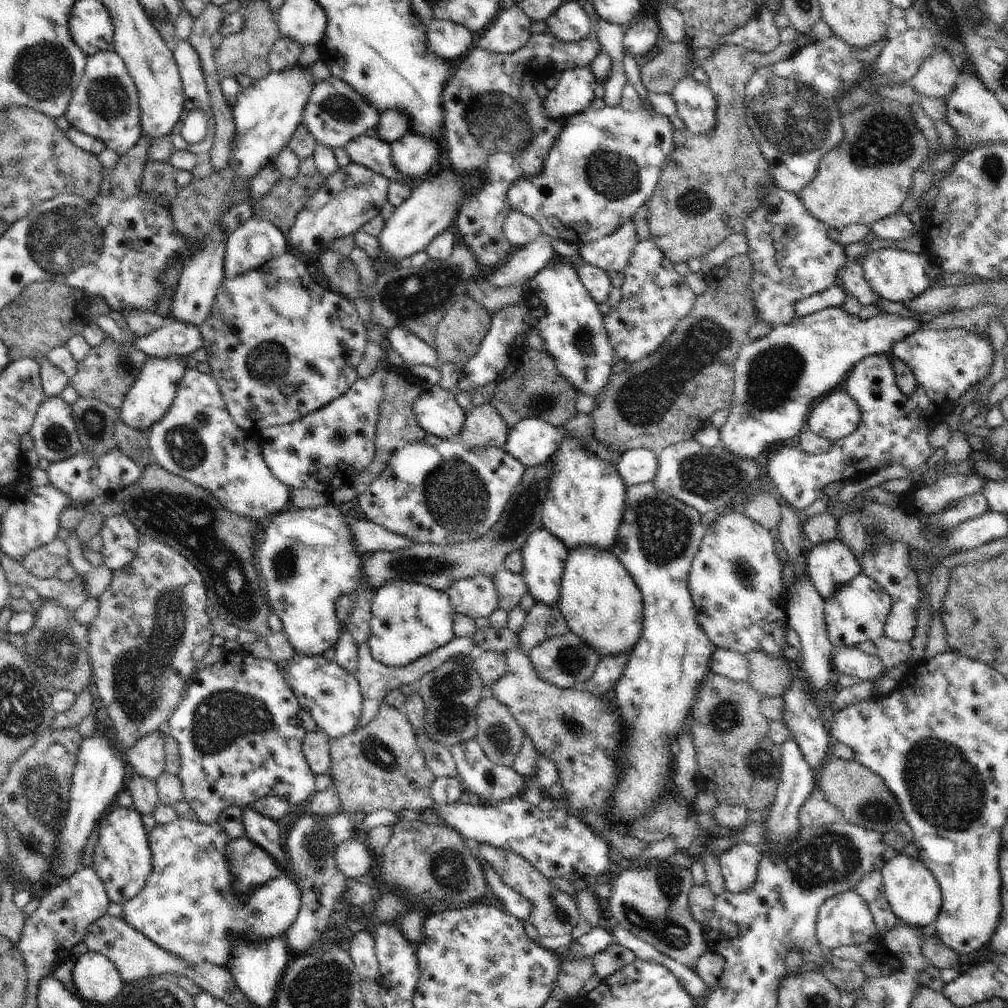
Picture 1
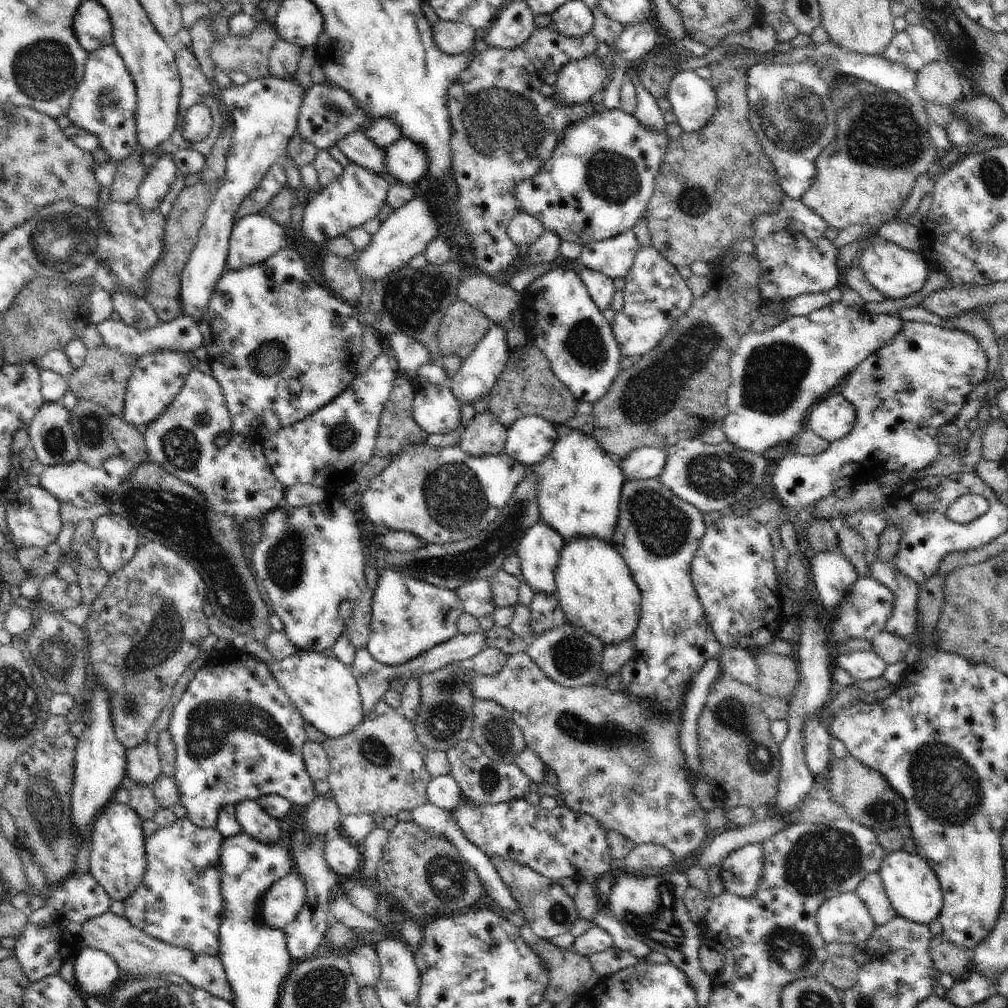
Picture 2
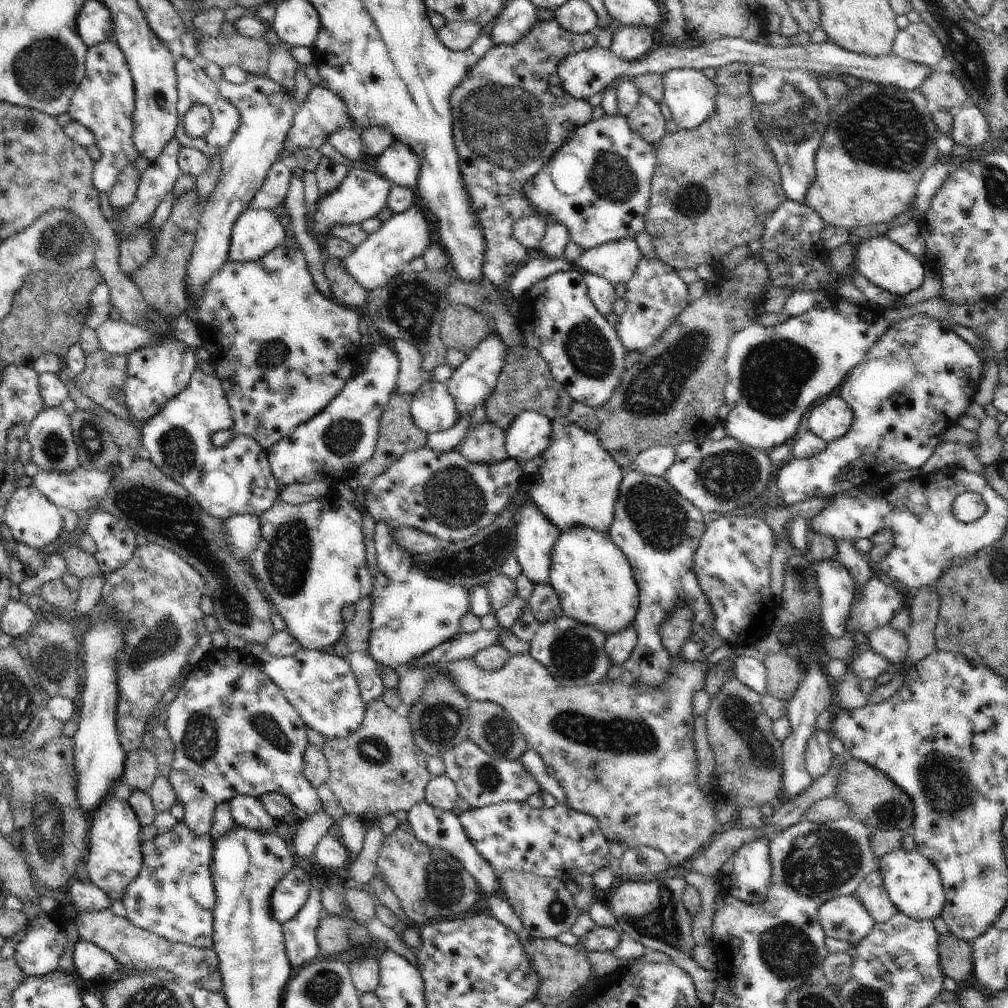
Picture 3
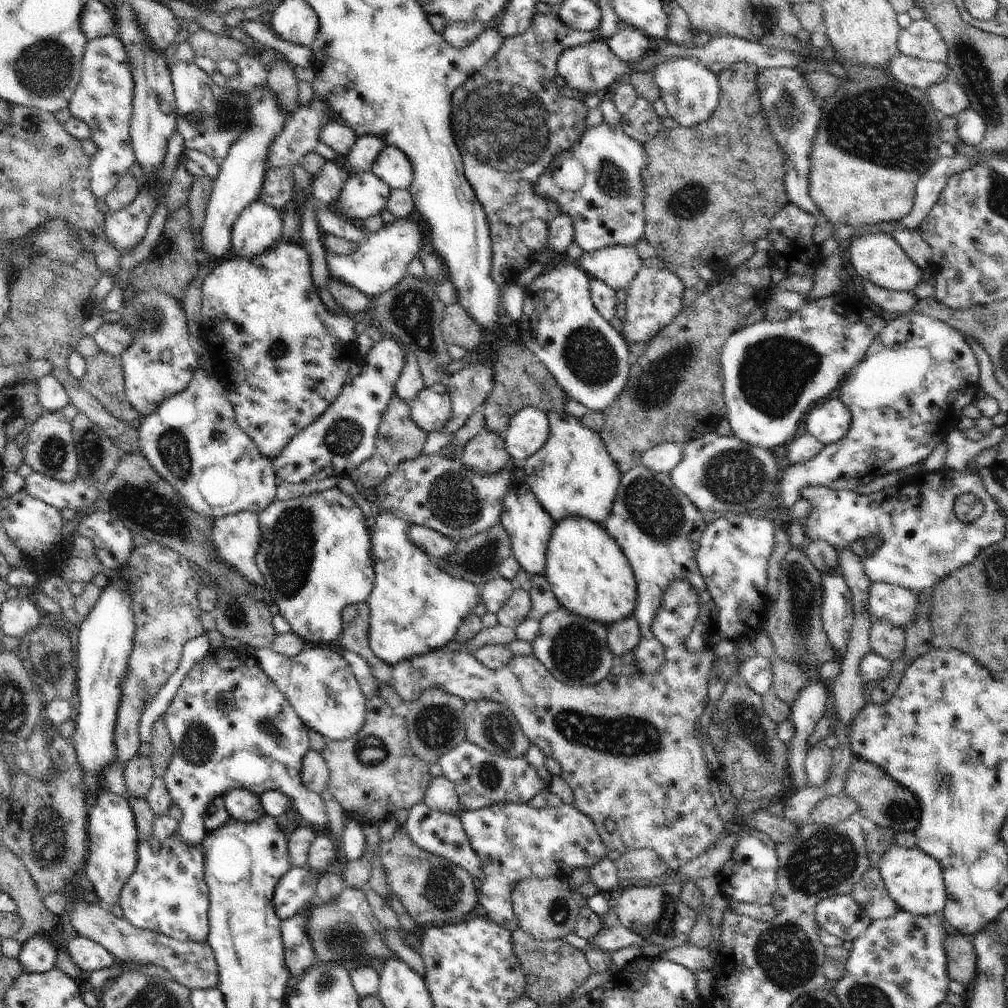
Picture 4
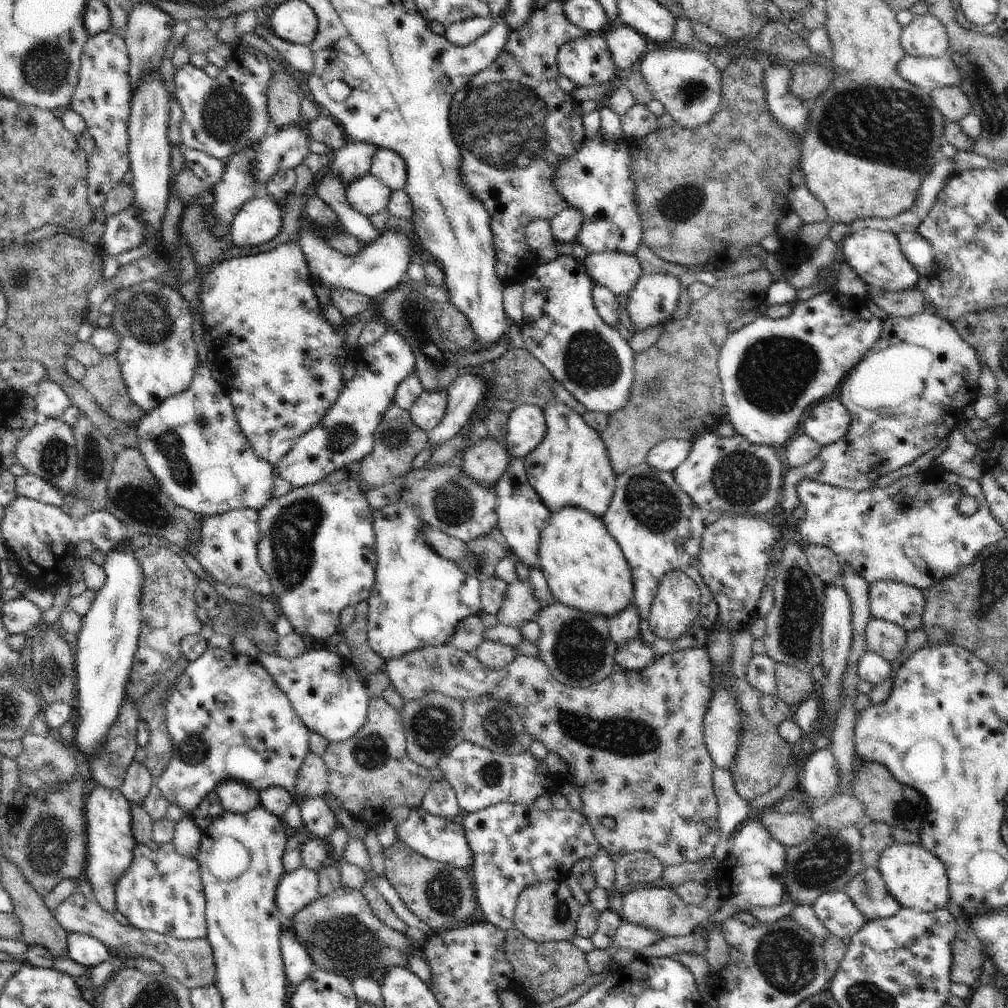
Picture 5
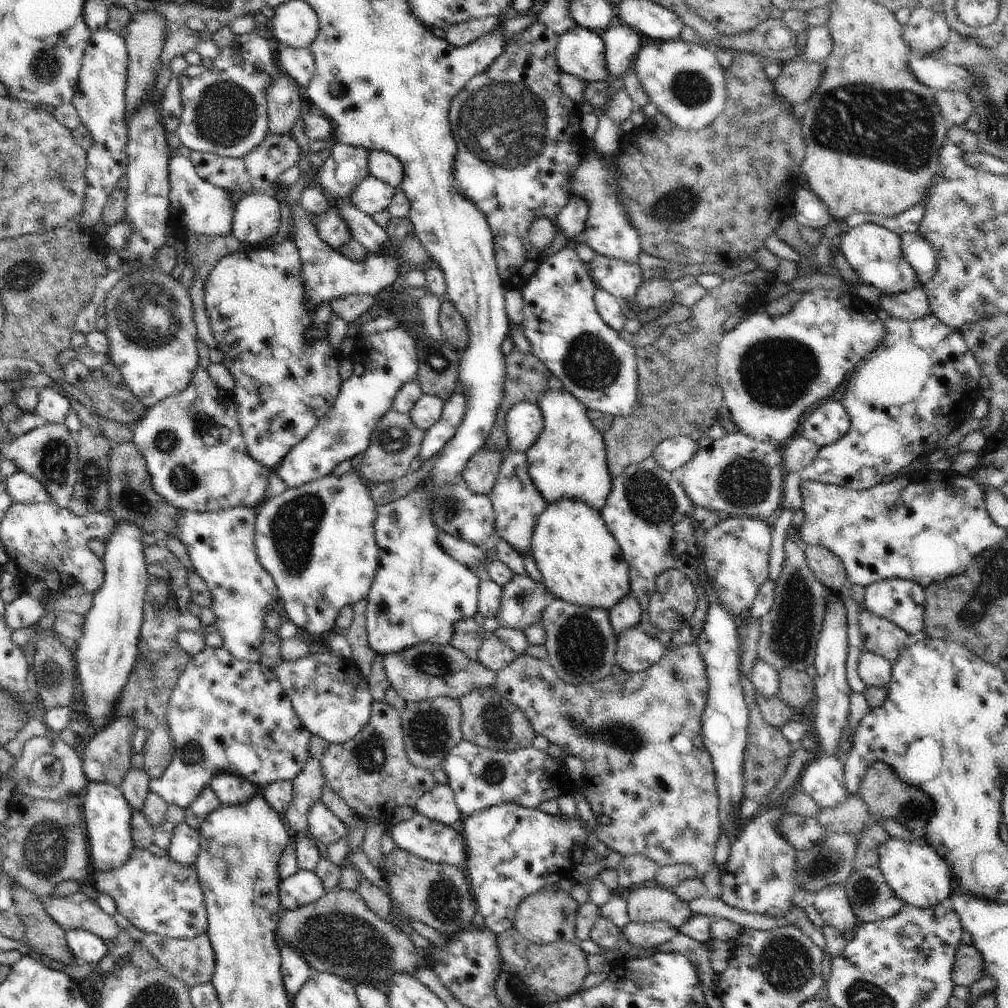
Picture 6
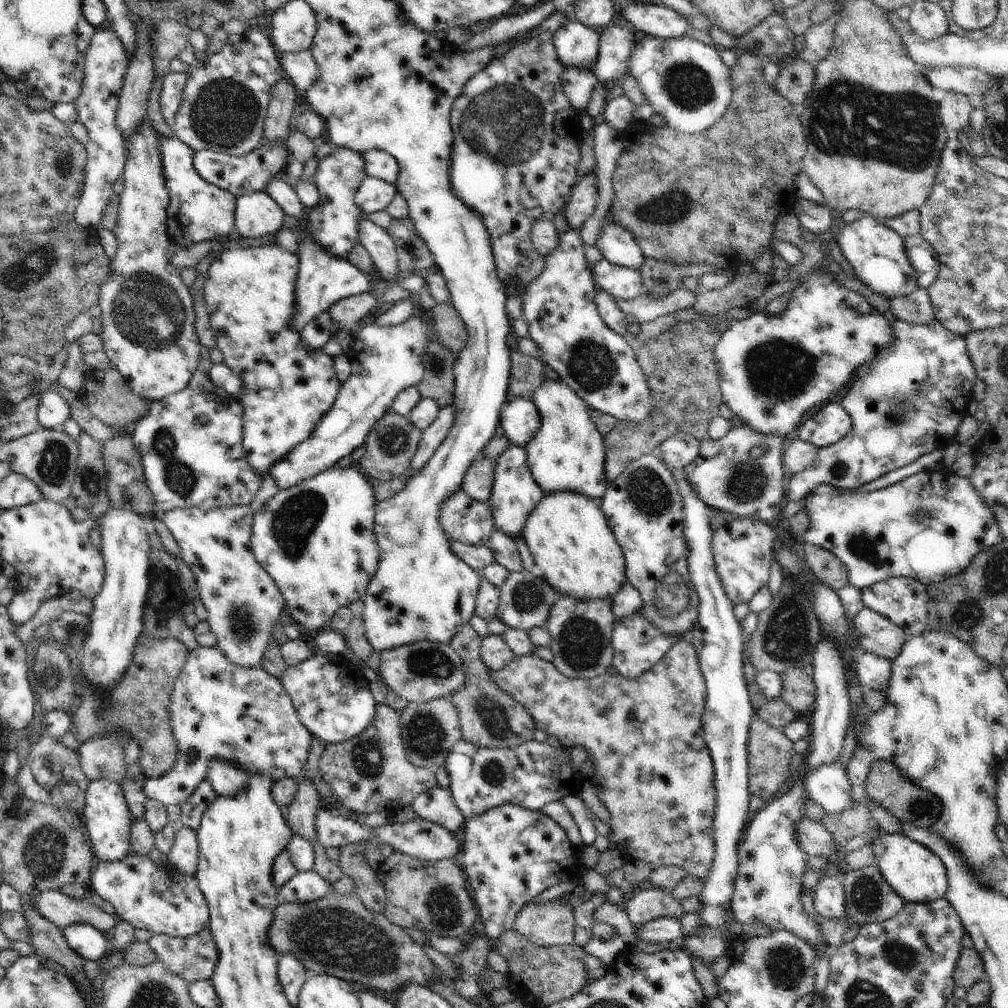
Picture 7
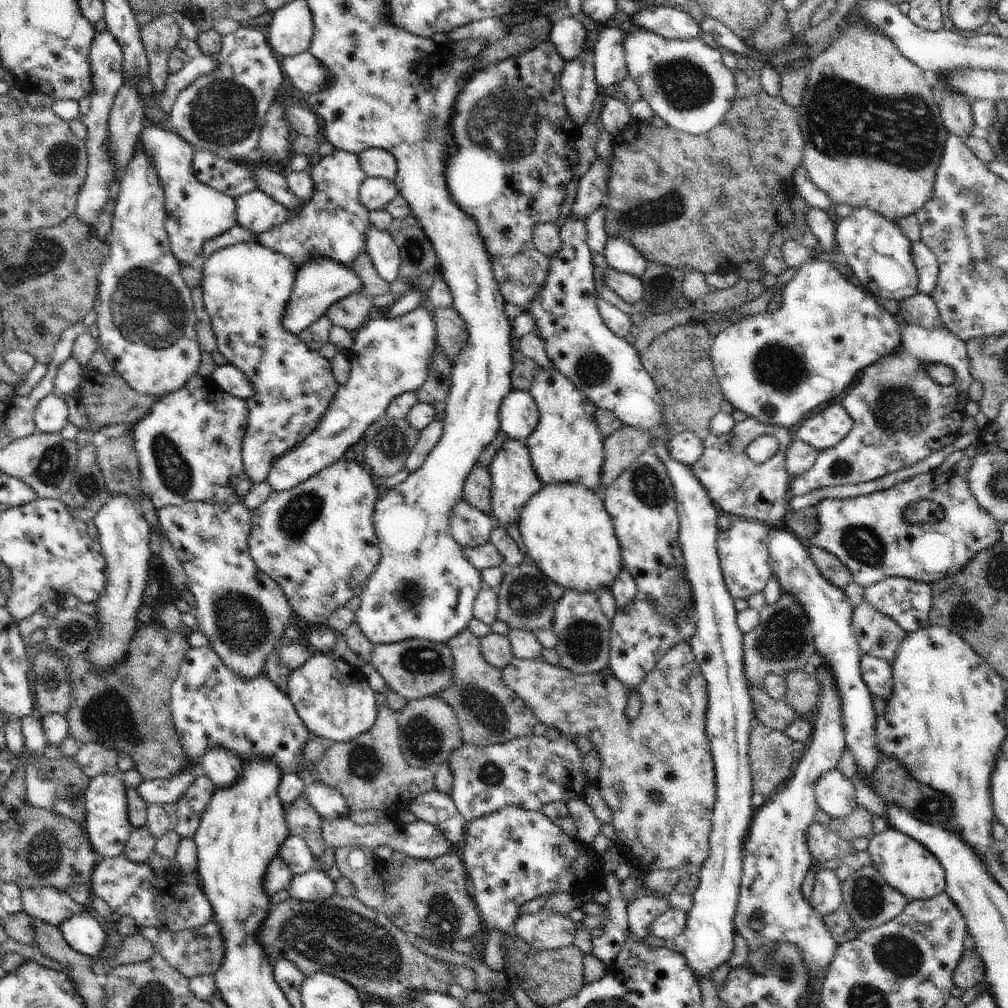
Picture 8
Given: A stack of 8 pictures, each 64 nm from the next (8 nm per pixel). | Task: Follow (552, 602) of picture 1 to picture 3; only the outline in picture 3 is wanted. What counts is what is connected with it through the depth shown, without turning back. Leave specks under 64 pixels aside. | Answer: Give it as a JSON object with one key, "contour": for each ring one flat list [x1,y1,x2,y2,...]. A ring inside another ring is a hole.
{"contour":[[526,496,522,508,514,510,514,520,516,520,516,548,513,555,520,563,522,574,526,574,526,578,534,584,550,585,552,554,554,544,560,538,560,531,538,510,538,506,530,496]]}

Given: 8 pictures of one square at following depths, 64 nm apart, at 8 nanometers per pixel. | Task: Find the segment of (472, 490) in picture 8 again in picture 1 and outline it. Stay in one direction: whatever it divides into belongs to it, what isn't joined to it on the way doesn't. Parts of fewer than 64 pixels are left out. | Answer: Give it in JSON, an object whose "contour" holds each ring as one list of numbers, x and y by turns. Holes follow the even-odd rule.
{"contour":[[492,402,472,406,470,412,465,412,465,417,459,438,468,450,503,448,506,444,510,428]]}

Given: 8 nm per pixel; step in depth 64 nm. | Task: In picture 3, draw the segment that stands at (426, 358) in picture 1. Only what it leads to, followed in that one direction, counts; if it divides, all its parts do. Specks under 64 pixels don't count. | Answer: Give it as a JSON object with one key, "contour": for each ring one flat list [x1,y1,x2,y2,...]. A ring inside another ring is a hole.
{"contour":[[404,337,393,338,392,345,400,359,397,376,398,392,404,392,404,394,413,396,424,381,422,352]]}

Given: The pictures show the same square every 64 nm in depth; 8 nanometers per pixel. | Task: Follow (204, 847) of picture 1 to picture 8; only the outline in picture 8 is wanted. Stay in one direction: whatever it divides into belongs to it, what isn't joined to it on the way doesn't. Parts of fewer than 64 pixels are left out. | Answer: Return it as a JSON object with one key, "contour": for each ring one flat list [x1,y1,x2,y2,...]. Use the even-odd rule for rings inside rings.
{"contour":[[117,856,116,858,103,858,92,873,89,883,95,896,102,898,114,912,114,917,130,916,135,921,137,928,145,926,156,927,164,932,188,932,188,930,198,930,212,921,214,910,210,900,206,898,204,891,198,888,196,880,190,877,185,878,180,873,170,872,169,874,157,875,149,862,132,862,126,856],[314,867,300,876,294,875,286,890,290,898,302,902,324,902,336,890,336,883,324,871]]}

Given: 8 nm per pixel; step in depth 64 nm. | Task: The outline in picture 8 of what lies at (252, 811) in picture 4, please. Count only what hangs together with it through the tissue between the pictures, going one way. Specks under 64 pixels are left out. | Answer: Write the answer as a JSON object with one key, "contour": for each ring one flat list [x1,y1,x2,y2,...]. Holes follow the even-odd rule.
{"contour":[[214,746,204,754,202,767,204,774,214,782,216,790,226,790,242,776,243,762,238,758,238,753]]}

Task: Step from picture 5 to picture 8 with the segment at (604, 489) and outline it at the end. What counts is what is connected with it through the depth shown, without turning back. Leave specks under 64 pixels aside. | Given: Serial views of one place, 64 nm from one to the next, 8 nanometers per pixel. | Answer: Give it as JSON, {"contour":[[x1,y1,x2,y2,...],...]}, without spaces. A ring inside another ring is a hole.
{"contour":[[538,368,529,393,539,410,539,423,526,440,532,468,543,486,548,484,578,484,601,494,600,484,605,450,603,438,595,419,597,406,590,402,560,370]]}

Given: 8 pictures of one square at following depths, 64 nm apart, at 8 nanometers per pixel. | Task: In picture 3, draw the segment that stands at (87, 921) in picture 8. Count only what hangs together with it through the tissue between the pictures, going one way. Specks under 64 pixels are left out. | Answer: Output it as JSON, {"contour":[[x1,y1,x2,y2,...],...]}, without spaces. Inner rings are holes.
{"contour":[[78,939,75,942,73,951,73,963,78,974,77,978,93,983,95,986,98,982,110,979,112,973,118,970,117,960,105,950,102,950,96,944,91,942,84,942,82,939]]}

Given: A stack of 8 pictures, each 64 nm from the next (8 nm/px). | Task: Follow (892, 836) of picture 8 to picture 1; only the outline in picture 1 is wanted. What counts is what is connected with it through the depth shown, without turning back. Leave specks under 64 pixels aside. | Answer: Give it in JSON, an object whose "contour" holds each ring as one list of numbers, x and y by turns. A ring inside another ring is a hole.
{"contour":[[900,853,881,868,885,893,890,908,904,923,922,928,934,923,943,903,940,885,920,859]]}

